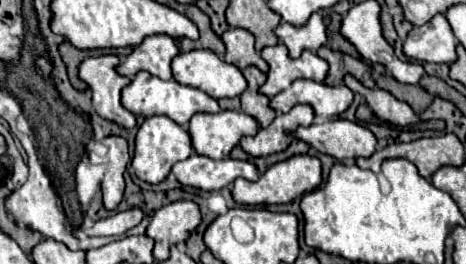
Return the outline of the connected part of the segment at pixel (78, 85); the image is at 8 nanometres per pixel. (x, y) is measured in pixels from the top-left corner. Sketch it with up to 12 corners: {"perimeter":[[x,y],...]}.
{"perimeter":[[72,43],[60,45],[62,61],[68,67],[74,89],[84,91],[88,85],[80,81],[78,67],[90,51],[76,49]]}

